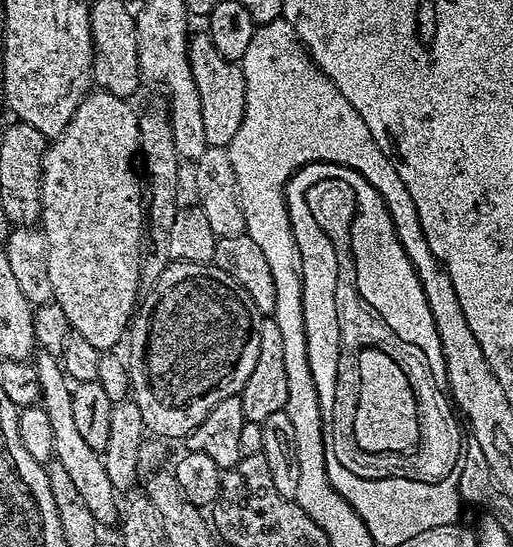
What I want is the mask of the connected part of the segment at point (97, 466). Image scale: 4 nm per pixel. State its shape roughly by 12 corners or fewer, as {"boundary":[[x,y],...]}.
{"boundary":[[37,354],[34,378],[54,432],[55,462],[97,524],[118,515],[101,452],[74,422],[59,358]]}

